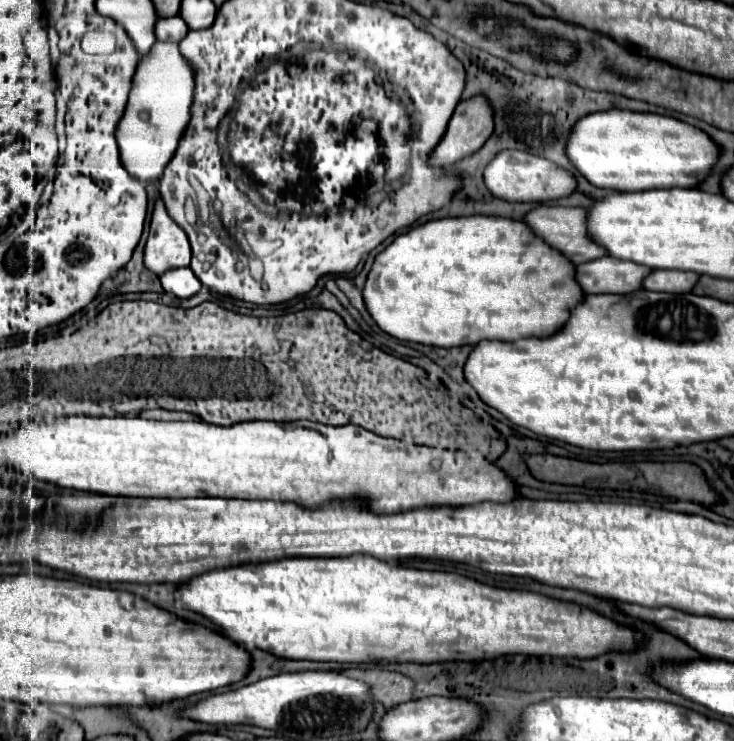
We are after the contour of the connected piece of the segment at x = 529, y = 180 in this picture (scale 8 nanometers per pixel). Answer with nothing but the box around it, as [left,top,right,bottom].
[484,151,576,203]

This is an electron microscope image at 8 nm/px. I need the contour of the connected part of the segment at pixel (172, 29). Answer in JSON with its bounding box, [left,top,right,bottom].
[156,17,188,43]

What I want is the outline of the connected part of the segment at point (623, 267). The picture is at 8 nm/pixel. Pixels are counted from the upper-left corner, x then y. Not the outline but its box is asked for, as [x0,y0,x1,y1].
[578,257,648,293]

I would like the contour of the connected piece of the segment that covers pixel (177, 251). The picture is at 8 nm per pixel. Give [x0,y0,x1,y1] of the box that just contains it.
[144,199,190,275]

